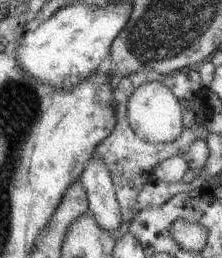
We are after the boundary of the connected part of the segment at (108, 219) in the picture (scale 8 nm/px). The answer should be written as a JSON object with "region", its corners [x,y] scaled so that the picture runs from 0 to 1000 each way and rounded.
{"region":[[[428,597],[401,624],[401,643],[365,671],[378,733],[396,767],[396,822],[419,853],[505,911],[554,860],[554,829],[523,764],[509,702],[464,624]]]}

